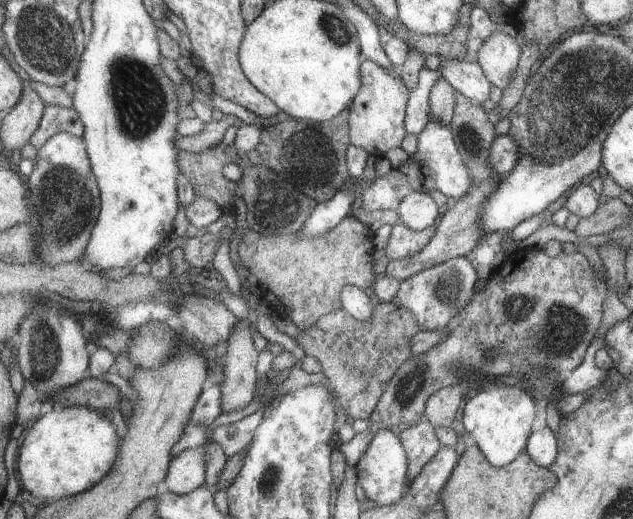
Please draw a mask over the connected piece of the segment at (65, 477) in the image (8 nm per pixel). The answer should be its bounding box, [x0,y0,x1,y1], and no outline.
[19,406,121,500]

